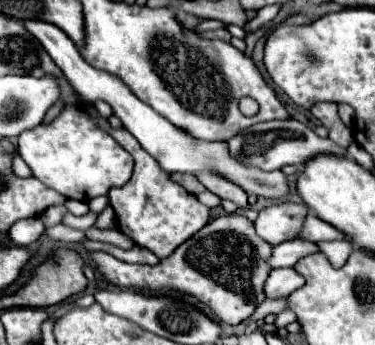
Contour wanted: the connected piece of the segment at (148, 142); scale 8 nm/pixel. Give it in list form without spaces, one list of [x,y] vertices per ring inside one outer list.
[[[24,22],[26,30],[36,36],[40,40],[40,44],[46,48],[46,52],[50,54],[50,58],[56,62],[56,66],[62,70],[64,78],[70,82],[70,86],[80,94],[80,98],[88,104],[94,104],[96,100],[104,100],[112,106],[114,114],[122,120],[124,128],[140,142],[140,146],[162,166],[162,170],[166,170],[168,174],[172,172],[182,172],[182,174],[200,174],[200,172],[214,172],[226,180],[230,180],[232,184],[240,186],[246,194],[254,194],[258,198],[266,198],[266,200],[280,200],[284,198],[290,188],[288,188],[288,178],[282,170],[260,170],[256,166],[246,166],[244,162],[236,160],[226,142],[208,142],[208,140],[200,140],[194,138],[190,134],[186,134],[184,130],[172,126],[164,116],[160,116],[158,112],[154,112],[154,108],[150,108],[148,104],[144,104],[140,98],[136,98],[134,94],[130,94],[130,90],[126,90],[126,86],[120,82],[120,78],[114,78],[112,74],[98,70],[94,66],[90,66],[80,54],[78,48],[72,40],[68,40],[68,36],[58,30],[58,26],[52,26],[48,22]]]

